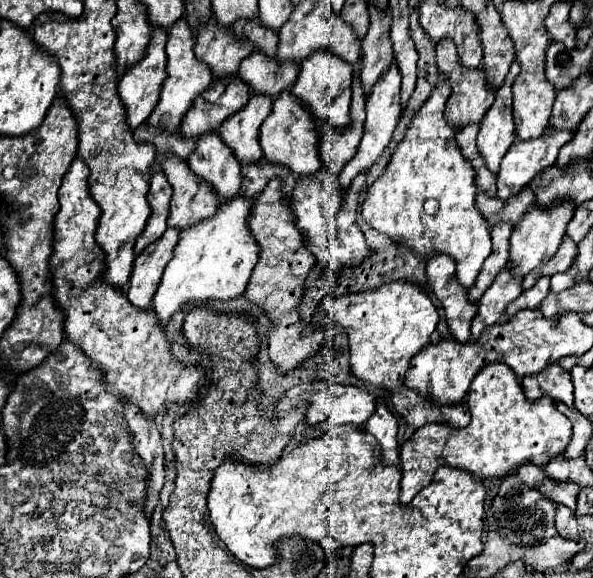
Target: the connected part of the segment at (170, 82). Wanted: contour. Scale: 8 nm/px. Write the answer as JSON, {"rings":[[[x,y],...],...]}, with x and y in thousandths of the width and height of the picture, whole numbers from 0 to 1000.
{"rings":[[[302,29],[302,36],[295,36],[295,50],[288,50],[285,67],[282,67],[282,126],[285,126],[285,133],[275,144],[272,168],[268,168],[261,192],[248,206],[251,216],[282,223],[288,230],[302,227],[302,213],[305,213],[309,199],[319,192],[325,171],[356,147],[356,126],[349,126],[349,116],[342,112],[342,106],[336,106],[329,99],[325,81],[329,81],[329,64],[325,64],[322,50],[315,50],[315,29]]]}

